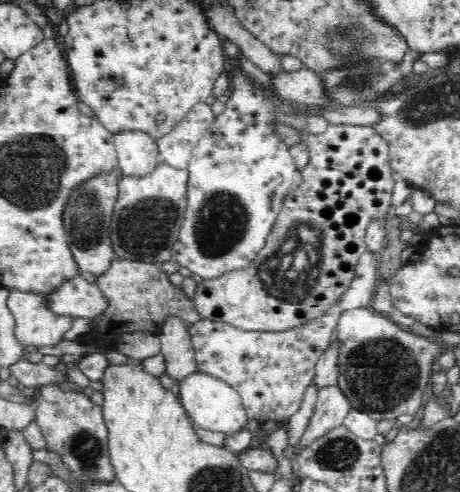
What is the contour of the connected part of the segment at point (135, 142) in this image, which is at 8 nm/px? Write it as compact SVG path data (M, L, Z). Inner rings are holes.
M140 129L113 133L117 170L121 176L144 176L158 164L157 139Z

